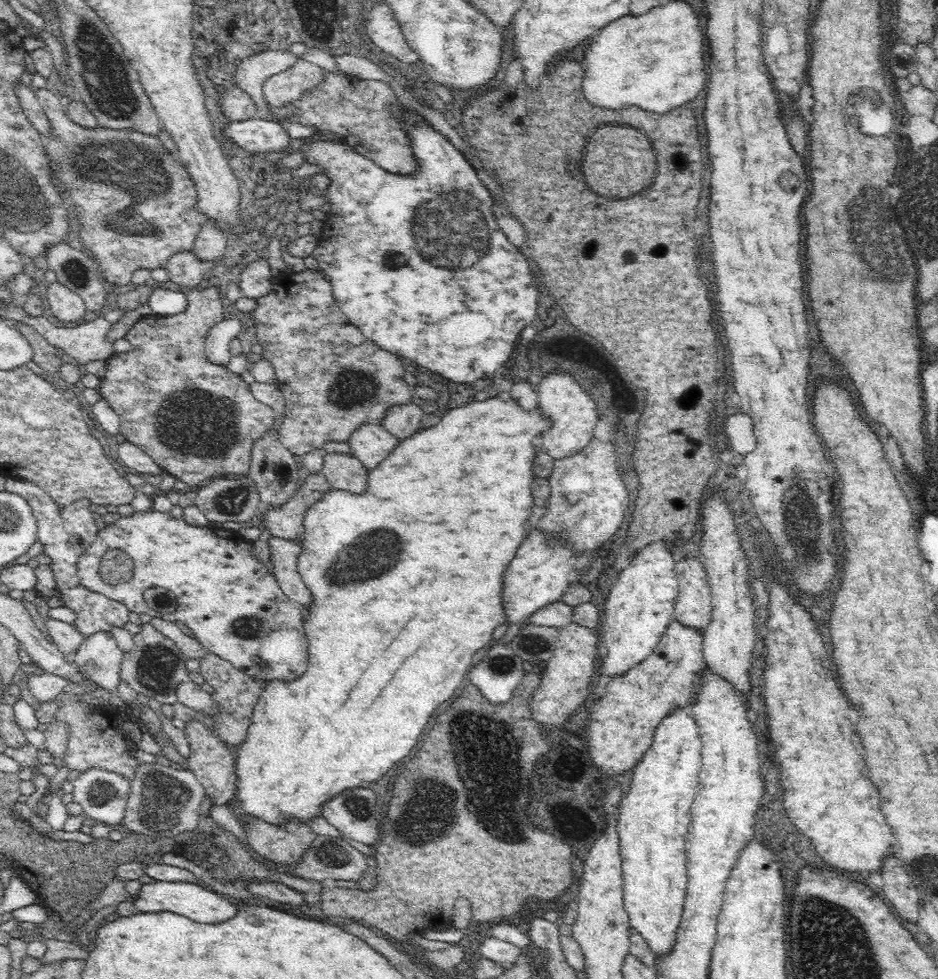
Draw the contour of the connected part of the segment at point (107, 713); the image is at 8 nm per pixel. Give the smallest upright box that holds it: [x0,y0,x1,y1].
[54,691,142,781]

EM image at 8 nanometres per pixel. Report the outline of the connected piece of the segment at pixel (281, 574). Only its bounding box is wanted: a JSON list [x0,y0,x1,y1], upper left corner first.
[268,537,314,607]

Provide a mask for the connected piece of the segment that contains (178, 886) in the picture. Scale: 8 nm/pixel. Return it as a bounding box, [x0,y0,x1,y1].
[132,881,239,924]

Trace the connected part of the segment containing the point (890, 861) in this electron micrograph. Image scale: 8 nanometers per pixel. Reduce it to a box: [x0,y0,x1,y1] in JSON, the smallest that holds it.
[880,855,918,922]

